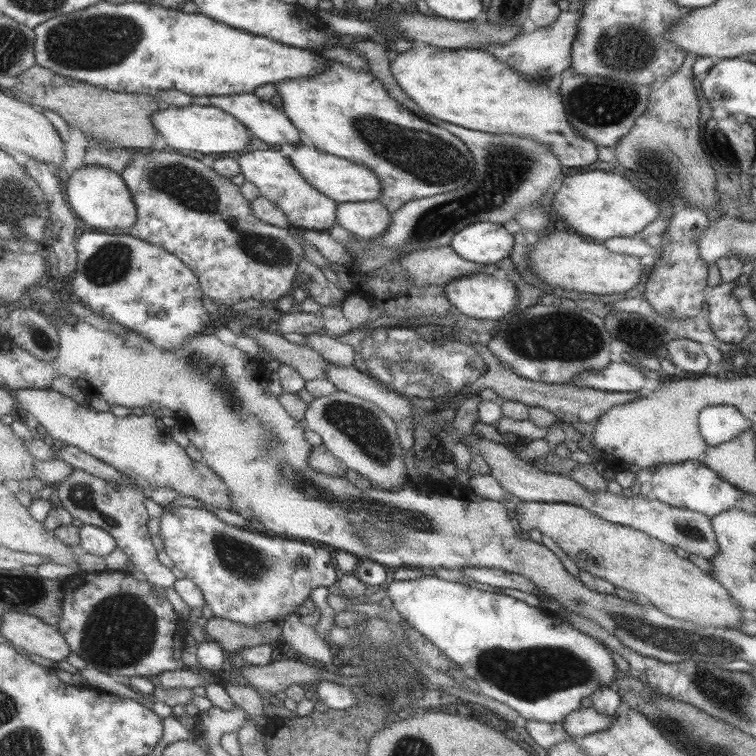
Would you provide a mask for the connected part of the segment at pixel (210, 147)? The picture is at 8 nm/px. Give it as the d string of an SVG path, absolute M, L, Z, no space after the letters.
M171 106L152 117L156 128L163 135L171 150L195 150L204 154L228 154L228 152L246 152L252 142L250 129L241 121L214 106L194 106L181 108Z

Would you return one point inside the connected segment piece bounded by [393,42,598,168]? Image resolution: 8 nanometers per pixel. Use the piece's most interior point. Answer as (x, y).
(455, 85)

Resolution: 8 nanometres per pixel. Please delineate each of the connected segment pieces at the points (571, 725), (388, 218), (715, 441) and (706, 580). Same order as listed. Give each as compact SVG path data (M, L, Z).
M581 707L580 709L568 714L567 718L563 720L561 725L570 737L579 738L596 732L602 732L601 730L610 728L611 720L614 715L616 716L617 714L600 714L594 707Z
M380 200L339 203L339 224L363 238L380 238L392 221L393 212Z
M708 405L699 412L701 442L707 446L718 446L735 440L750 427L750 421L732 405Z
M520 501L515 513L523 530L539 530L550 536L564 552L584 570L639 596L671 616L701 627L736 628L748 614L740 608L728 591L702 571L690 559L680 557L672 547L629 526L613 524L568 503Z

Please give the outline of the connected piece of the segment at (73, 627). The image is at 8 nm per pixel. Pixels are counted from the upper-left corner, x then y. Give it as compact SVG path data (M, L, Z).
M104 570L99 573L84 572L84 580L74 578L68 584L60 632L67 636L74 653L83 656L95 667L112 676L158 676L166 671L190 668L182 661L190 623L174 610L166 597L156 595L154 584L134 572Z

